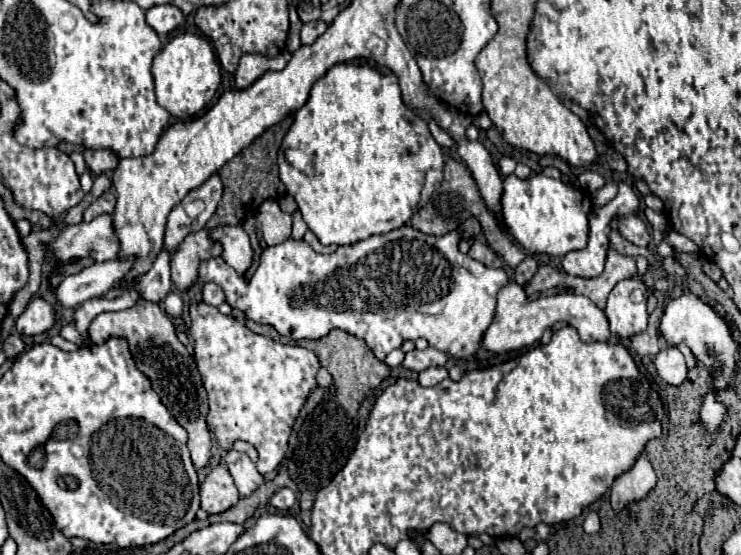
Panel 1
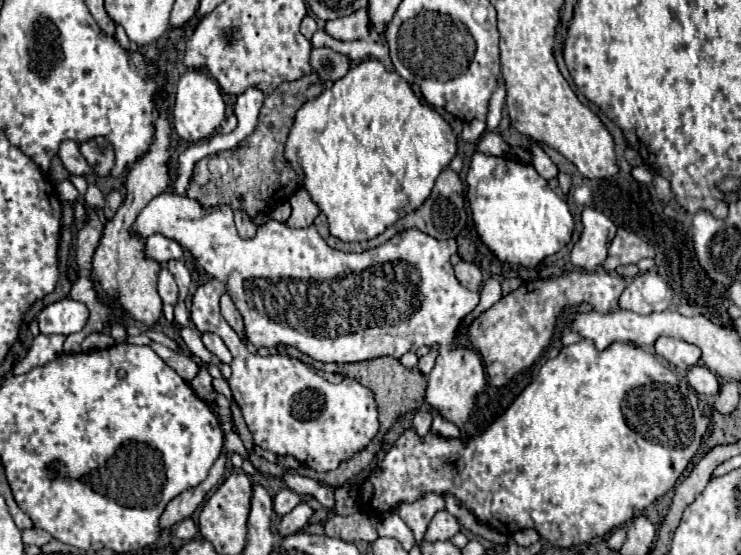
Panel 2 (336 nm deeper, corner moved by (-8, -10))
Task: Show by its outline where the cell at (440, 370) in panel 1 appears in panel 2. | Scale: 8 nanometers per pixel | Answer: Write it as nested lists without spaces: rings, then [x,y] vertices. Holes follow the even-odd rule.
[[[418,410],[414,414],[414,428],[416,428],[416,434],[420,438],[424,438],[428,432],[430,432],[430,424],[432,424],[432,412],[430,410]]]

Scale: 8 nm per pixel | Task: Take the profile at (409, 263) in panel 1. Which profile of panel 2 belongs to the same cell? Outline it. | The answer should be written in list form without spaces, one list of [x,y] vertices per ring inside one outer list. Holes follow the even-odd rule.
[[[170,190],[148,202],[148,206],[138,214],[134,232],[142,234],[144,238],[152,236],[152,232],[172,236],[172,240],[192,252],[192,256],[210,276],[222,280],[236,310],[242,314],[242,318],[246,318],[246,336],[256,348],[286,344],[298,348],[314,360],[346,364],[388,354],[402,358],[406,352],[416,352],[424,344],[439,344],[435,366],[427,377],[426,404],[458,428],[468,422],[476,396],[486,386],[486,376],[480,356],[470,348],[454,348],[454,336],[456,326],[468,312],[476,308],[480,296],[478,292],[466,290],[454,276],[450,264],[450,256],[456,250],[454,240],[436,240],[416,228],[406,228],[374,250],[350,254],[330,248],[316,232],[314,224],[294,230],[276,220],[268,220],[258,226],[254,238],[240,238],[230,206],[204,208],[200,202]]]

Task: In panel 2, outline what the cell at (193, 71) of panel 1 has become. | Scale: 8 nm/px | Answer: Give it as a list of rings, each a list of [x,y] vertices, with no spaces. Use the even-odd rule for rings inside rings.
[[[188,70],[180,76],[180,82],[176,86],[176,100],[174,100],[174,112],[172,112],[172,124],[178,132],[178,136],[186,142],[198,142],[204,138],[210,138],[216,128],[224,120],[224,100],[218,84],[202,74],[200,70]]]

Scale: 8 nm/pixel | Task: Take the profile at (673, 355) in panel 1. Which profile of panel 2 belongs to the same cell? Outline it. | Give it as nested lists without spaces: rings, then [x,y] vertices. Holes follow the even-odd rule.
[[[696,364],[688,370],[688,382],[690,386],[698,392],[698,394],[706,394],[706,396],[716,396],[720,390],[720,382],[716,378],[716,374],[712,374],[706,366]]]

